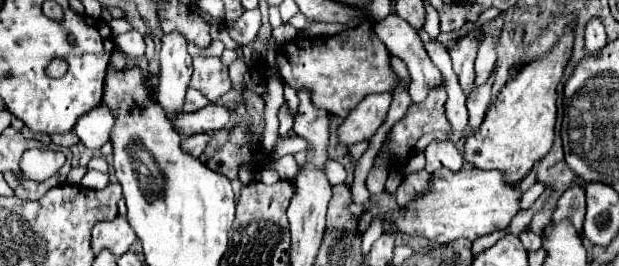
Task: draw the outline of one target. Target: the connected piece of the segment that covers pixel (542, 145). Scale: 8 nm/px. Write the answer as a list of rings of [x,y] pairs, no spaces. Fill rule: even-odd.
[[[573,29],[561,37],[555,49],[543,59],[523,67],[515,79],[511,79],[495,101],[487,109],[487,117],[481,127],[467,137],[465,141],[465,161],[475,169],[497,169],[503,171],[503,177],[517,185],[523,177],[539,163],[553,145],[553,129],[557,119],[557,91],[555,87],[561,81],[565,63],[569,59],[573,45]]]

